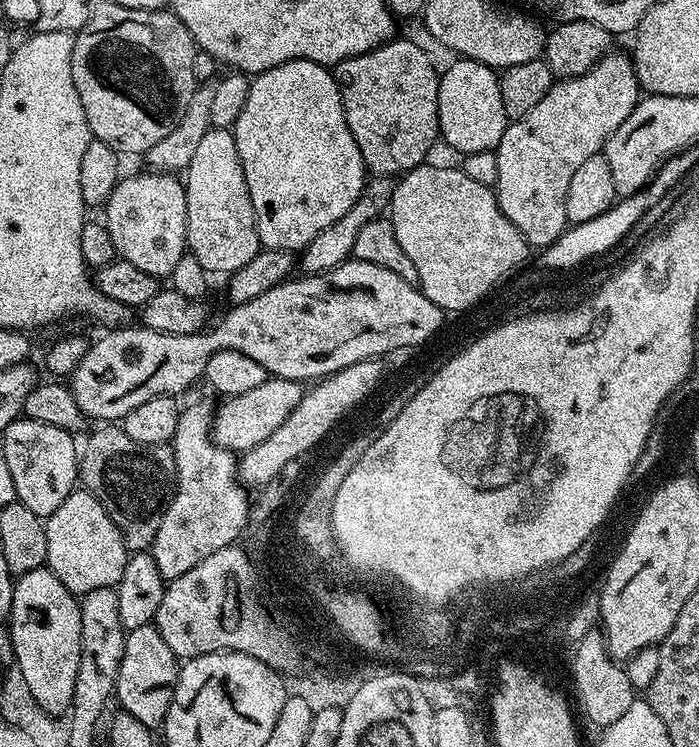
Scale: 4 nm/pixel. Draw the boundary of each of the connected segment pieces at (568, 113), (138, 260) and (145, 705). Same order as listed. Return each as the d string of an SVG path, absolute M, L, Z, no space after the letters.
M609 51L608 55L581 76L569 80L557 79L546 98L542 98L542 102L538 102L538 106L534 106L530 114L509 123L499 146L494 149L498 158L498 178L494 185L496 201L502 214L506 214L506 218L510 218L514 226L518 226L518 230L533 249L547 248L548 244L563 235L569 227L566 190L570 190L570 178L574 178L578 166L582 166L586 158L603 153L604 143L608 141L610 134L614 134L614 130L618 130L618 126L622 126L622 122L630 118L634 106L642 98L642 89L631 55L624 53L623 56L616 51Z
M145 170L137 176L125 175L116 183L108 203L103 205L102 223L114 241L116 255L134 262L138 270L157 278L167 278L178 258L186 255L186 194L183 183L170 172Z
M155 623L127 629L124 638L122 662L118 666L118 678L116 679L116 690L114 693L115 703L120 703L119 707L123 711L134 714L134 718L138 718L138 722L142 722L142 726L153 730L159 729L170 710L172 691L176 685L178 673L180 673L178 657L174 654L174 650L170 650L170 646L166 646L166 642L162 639L162 634L158 634Z

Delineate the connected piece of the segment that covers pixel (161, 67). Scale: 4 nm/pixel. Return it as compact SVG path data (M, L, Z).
M118 2L97 3L86 26L75 33L72 62L74 86L93 137L106 142L121 154L147 154L156 142L161 142L170 134L190 103L198 85L194 74L197 51L190 30L186 30L171 10L138 10Z

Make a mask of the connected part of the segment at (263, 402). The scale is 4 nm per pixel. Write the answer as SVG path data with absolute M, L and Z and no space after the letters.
M269 378L262 382L262 386L246 390L246 394L227 397L224 405L217 407L212 417L213 442L230 453L239 454L255 444L256 440L270 438L270 434L274 434L274 430L286 422L294 406L298 406L305 391L305 385L299 380Z

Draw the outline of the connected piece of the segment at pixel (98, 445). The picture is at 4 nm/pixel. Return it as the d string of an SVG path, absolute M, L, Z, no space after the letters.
M96 426L87 433L88 441L83 441L79 453L79 483L92 492L106 506L106 514L114 518L114 526L122 534L124 544L132 552L151 549L154 534L162 526L162 514L168 509L168 501L176 490L176 454L168 444L139 444L126 434L120 426Z

